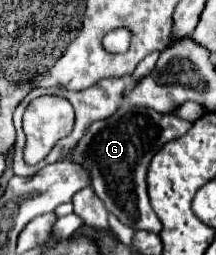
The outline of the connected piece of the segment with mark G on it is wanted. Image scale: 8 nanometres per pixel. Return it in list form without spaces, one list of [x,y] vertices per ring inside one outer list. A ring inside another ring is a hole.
[[[121,107],[111,117],[95,121],[75,145],[75,149],[67,153],[65,159],[83,165],[89,171],[95,195],[105,203],[107,211],[113,213],[121,223],[127,223],[131,229],[159,233],[161,221],[153,213],[147,195],[147,169],[153,155],[169,141],[183,137],[187,129],[191,129],[191,125],[193,123],[185,119],[155,113],[153,109]]]

